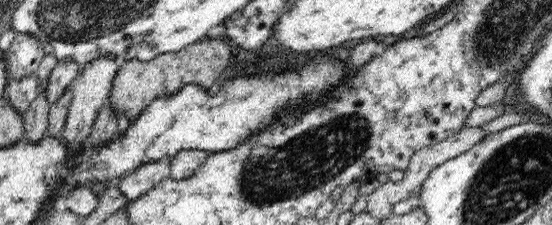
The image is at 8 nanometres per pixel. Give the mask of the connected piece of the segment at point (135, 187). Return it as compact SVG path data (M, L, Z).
M154 161L154 163L144 163L136 171L130 171L128 175L120 177L118 188L129 200L136 200L138 197L151 191L157 183L169 177L170 162Z

